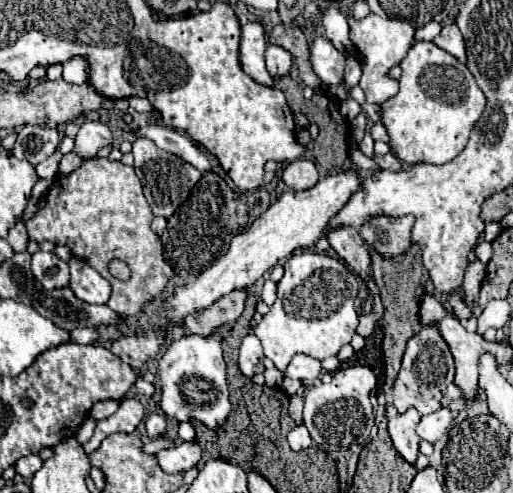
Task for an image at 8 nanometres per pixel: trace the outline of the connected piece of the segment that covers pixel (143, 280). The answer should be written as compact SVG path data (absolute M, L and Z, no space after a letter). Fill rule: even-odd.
M91 158L69 176L55 178L47 196L41 198L39 212L25 226L31 240L51 240L53 244L69 246L75 256L89 262L113 286L107 306L117 314L135 316L145 302L163 292L173 274L171 266L163 260L163 246L151 230L151 220L153 212L143 196L143 186L135 170L121 162L109 162L107 158ZM113 258L123 260L131 268L127 282L109 274L109 262Z

